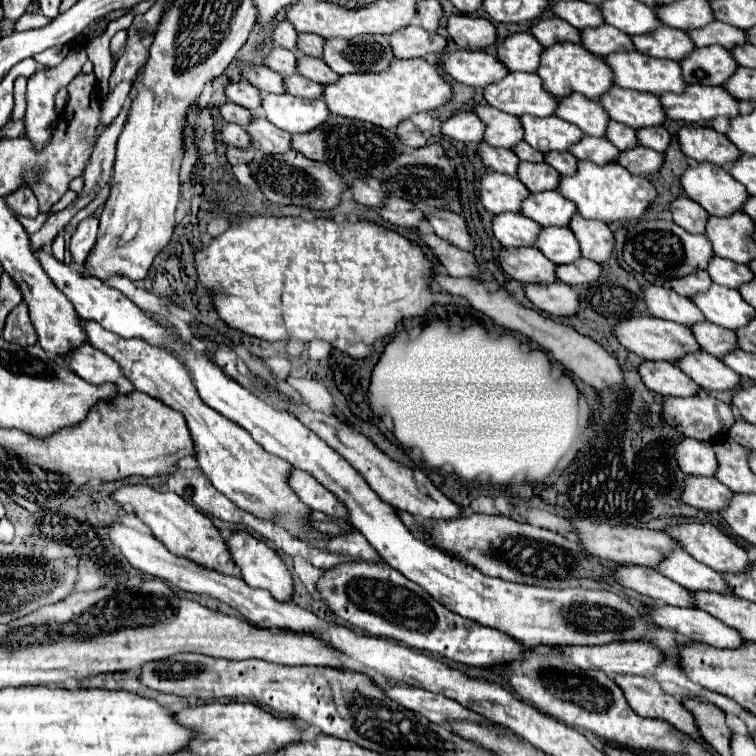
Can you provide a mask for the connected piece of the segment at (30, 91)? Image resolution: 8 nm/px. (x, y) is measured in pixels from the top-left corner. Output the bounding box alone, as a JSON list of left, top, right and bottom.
[23,52,87,152]

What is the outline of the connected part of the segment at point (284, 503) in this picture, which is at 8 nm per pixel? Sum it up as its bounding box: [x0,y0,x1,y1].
[81,320,381,562]

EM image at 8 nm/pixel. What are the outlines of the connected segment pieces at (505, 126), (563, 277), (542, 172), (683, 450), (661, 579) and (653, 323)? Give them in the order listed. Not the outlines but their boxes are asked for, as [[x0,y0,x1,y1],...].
[[473,106,523,148],[557,258,603,286],[517,162,559,192],[675,438,719,478],[613,566,695,608],[615,316,699,362]]

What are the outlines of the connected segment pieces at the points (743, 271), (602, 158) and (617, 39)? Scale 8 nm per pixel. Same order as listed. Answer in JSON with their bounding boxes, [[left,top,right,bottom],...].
[[707,256,755,288],[569,136,619,164],[581,24,635,56]]

